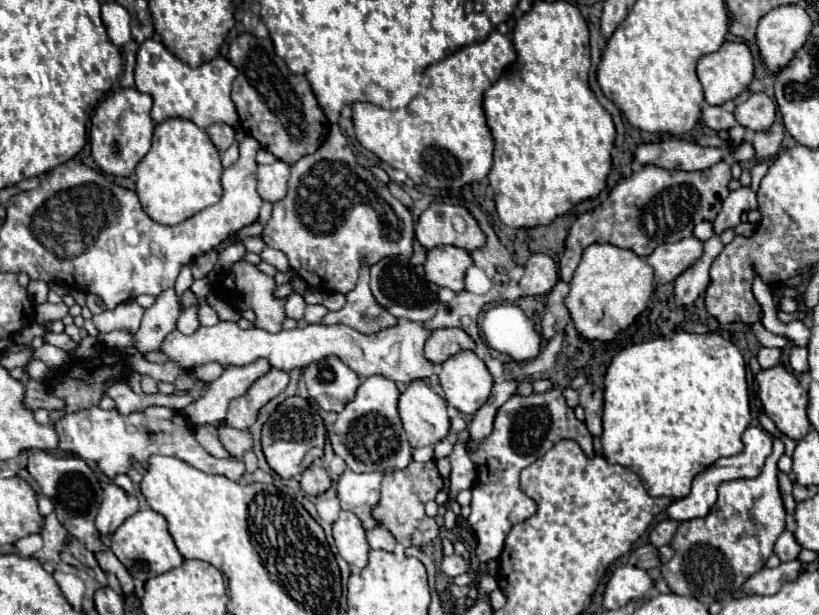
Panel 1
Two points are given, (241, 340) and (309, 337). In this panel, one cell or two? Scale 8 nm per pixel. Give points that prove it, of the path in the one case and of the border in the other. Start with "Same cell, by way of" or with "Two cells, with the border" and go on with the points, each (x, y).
Same cell, by way of (275, 340)

